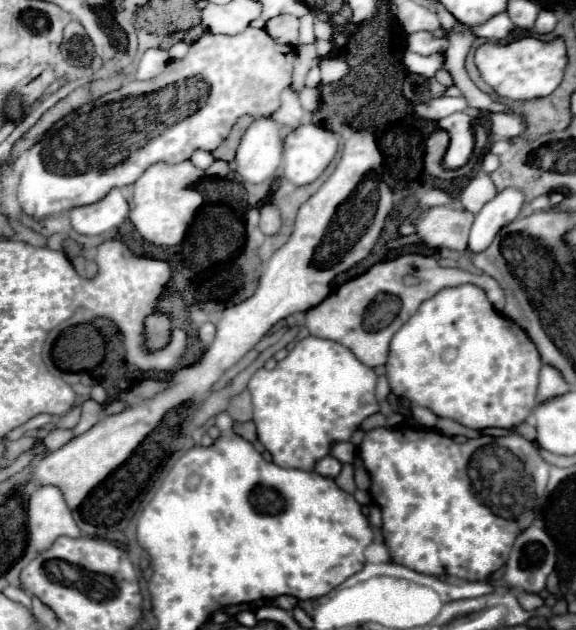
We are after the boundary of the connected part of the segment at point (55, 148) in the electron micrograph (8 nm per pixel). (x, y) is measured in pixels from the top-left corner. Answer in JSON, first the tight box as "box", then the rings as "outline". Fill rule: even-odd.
{"box":[19,27,293,219],"outline":[[[247,27],[245,33],[233,37],[209,33],[201,35],[193,43],[193,57],[189,55],[187,59],[177,59],[171,65],[171,71],[161,73],[161,77],[157,79],[131,81],[129,85],[125,85],[125,91],[119,89],[119,93],[109,93],[109,101],[113,103],[91,101],[77,111],[71,111],[69,115],[59,119],[41,141],[27,149],[19,183],[21,209],[33,219],[63,213],[73,207],[103,199],[113,187],[135,183],[153,163],[179,163],[189,159],[195,149],[217,149],[241,115],[271,115],[279,109],[279,95],[291,83],[293,59],[293,47],[275,43],[265,33],[265,29]]]}

